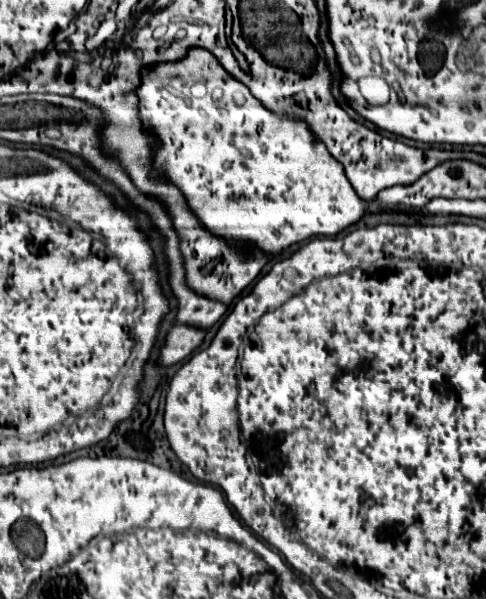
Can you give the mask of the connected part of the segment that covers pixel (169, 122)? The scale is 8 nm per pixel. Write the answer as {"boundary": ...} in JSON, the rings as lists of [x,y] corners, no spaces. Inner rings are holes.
{"boundary":[[[192,48],[180,62],[146,70],[138,96],[144,128],[162,140],[162,148],[154,160],[156,172],[168,176],[184,192],[200,222],[210,232],[226,238],[232,246],[254,244],[264,252],[280,254],[290,244],[306,238],[338,234],[358,222],[366,212],[380,212],[384,208],[378,202],[366,204],[356,196],[344,176],[342,164],[328,156],[324,144],[314,142],[312,132],[302,120],[268,112],[248,88],[230,76],[204,48]],[[196,86],[204,86],[204,94],[196,92]]]}

